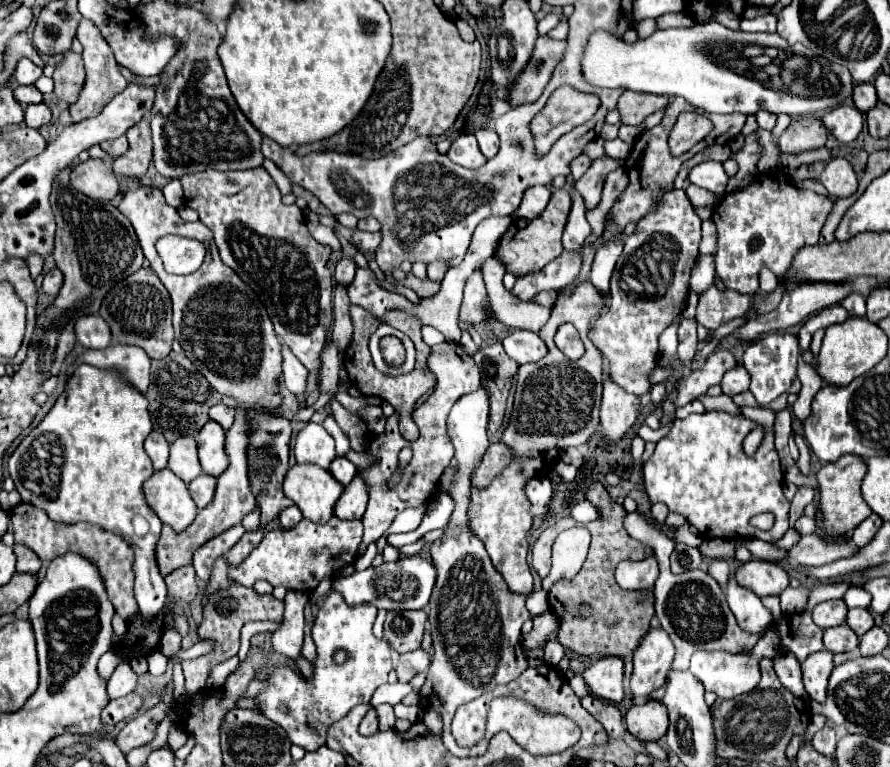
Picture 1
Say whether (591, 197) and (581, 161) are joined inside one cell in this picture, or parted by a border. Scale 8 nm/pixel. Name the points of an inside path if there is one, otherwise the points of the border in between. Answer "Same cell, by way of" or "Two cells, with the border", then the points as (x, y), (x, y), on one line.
Two cells, with the border (572, 182), (579, 180), (588, 171), (588, 168), (590, 168), (593, 161)

